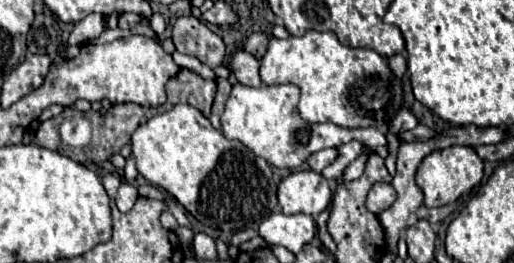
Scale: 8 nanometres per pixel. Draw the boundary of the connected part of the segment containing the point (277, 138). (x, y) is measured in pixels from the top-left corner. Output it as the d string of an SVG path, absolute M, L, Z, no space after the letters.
M233 85L231 95L225 103L225 111L221 115L221 131L227 139L241 141L247 149L251 149L257 157L263 157L269 165L297 169L301 167L309 155L327 149L339 147L343 143L358 140L369 147L373 147L379 155L387 157L387 139L377 129L343 129L335 127L331 121L327 123L309 123L301 119L297 111L299 101L299 87L295 85L263 85L263 87L247 87L247 85Z

